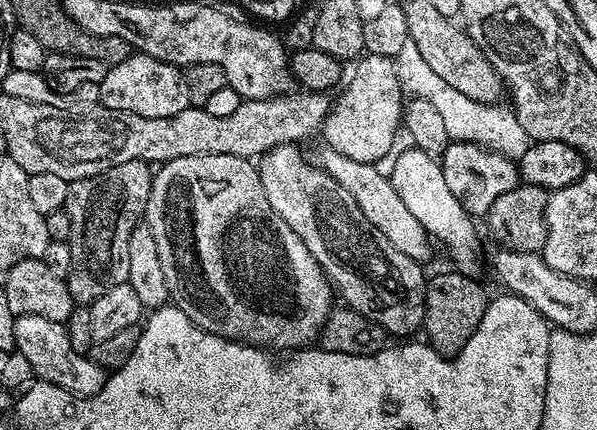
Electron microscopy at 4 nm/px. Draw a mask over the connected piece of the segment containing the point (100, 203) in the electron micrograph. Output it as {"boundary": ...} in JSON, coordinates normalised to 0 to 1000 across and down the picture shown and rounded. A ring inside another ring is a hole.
{"boundary":[[[223,372],[188,386],[166,409],[116,421],[109,493],[119,509],[114,565],[121,609],[109,651],[157,651],[157,660],[151,660],[144,679],[168,684],[181,684],[188,665],[213,658],[216,549],[240,509],[253,416],[253,384],[243,372]],[[164,651],[171,651],[171,660],[164,660]]]}

